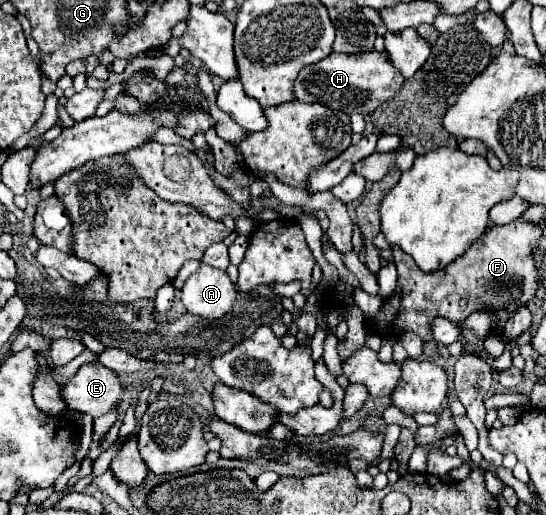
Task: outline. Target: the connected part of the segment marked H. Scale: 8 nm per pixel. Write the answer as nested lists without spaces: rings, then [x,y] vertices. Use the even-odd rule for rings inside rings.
[[[373,49],[357,55],[331,53],[323,61],[305,65],[305,69],[301,69],[295,81],[295,97],[303,103],[321,103],[347,115],[361,113],[367,117],[373,113],[373,109],[377,109],[377,105],[393,97],[393,93],[397,93],[403,83],[405,77],[399,69],[395,69],[393,61],[389,61],[389,53],[385,51]]]

